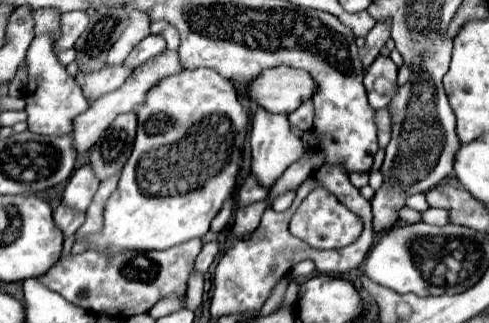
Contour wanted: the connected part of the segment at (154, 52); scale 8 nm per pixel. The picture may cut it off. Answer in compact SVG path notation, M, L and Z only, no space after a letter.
M149 35L149 37L145 37L131 53L129 53L129 57L125 59L125 65L127 67L139 67L141 63L145 63L147 59L151 59L151 57L157 57L159 53L163 53L165 51L165 39L161 37L161 35Z

